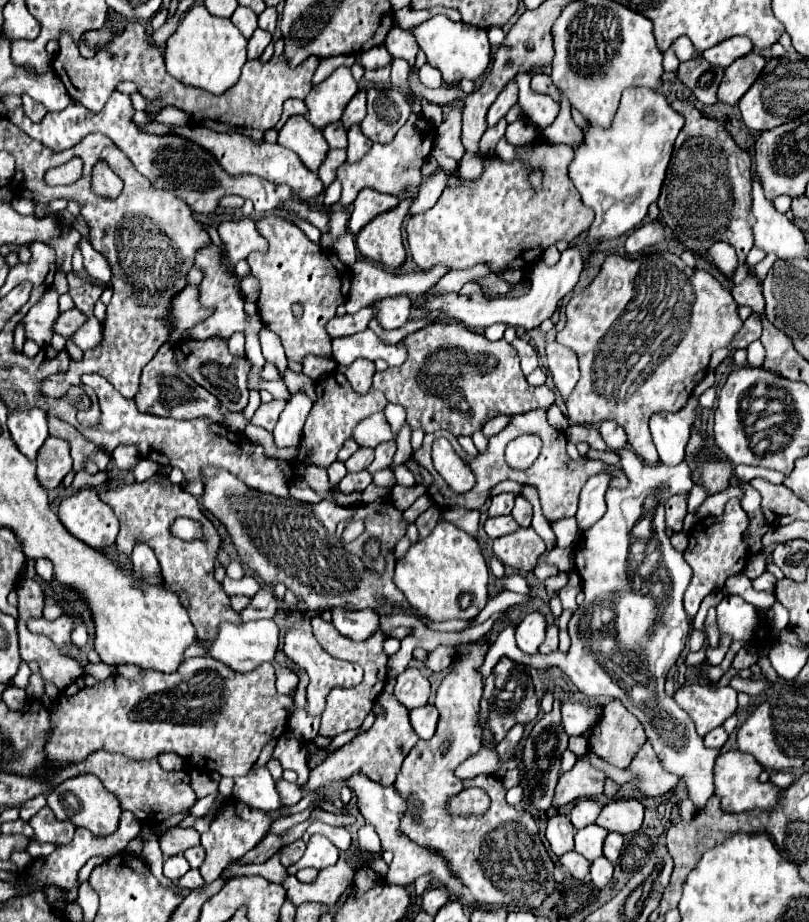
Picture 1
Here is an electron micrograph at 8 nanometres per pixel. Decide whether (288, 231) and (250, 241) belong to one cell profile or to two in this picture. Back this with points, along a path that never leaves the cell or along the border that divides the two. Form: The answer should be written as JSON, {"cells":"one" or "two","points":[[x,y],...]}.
{"cells":"two","points":[[247,260],[253,253],[263,254],[265,251],[267,251],[267,240],[262,236],[262,234],[258,232],[257,221]]}

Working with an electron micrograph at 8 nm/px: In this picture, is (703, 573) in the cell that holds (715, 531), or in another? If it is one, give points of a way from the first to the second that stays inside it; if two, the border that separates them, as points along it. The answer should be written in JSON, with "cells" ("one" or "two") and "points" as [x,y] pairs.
{"cells":"one","points":[[709,568]]}

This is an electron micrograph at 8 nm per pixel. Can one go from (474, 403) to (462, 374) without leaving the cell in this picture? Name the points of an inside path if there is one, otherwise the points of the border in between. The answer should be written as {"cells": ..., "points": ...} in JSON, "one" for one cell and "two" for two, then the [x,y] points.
{"cells":"one","points":[[468,389]]}

